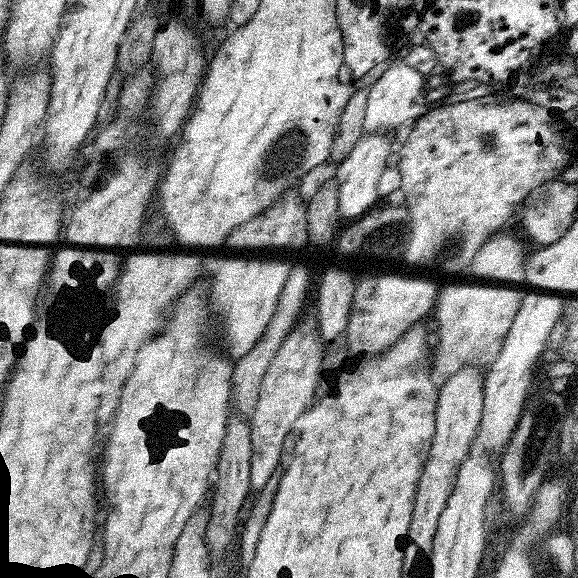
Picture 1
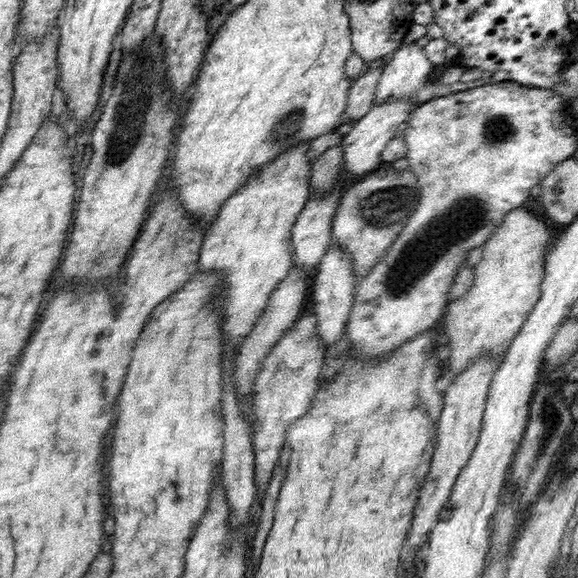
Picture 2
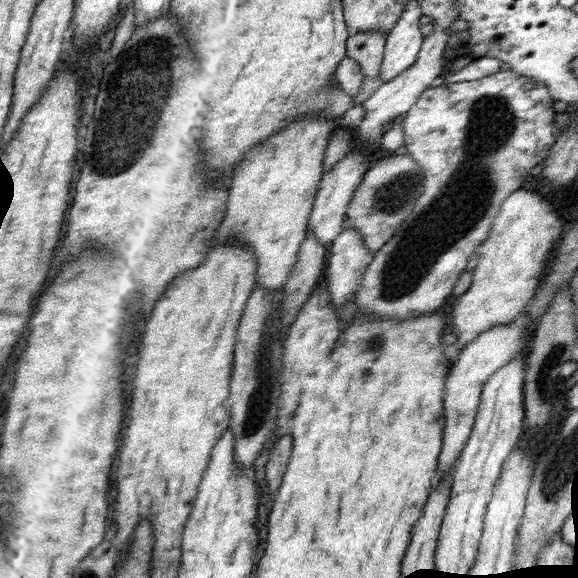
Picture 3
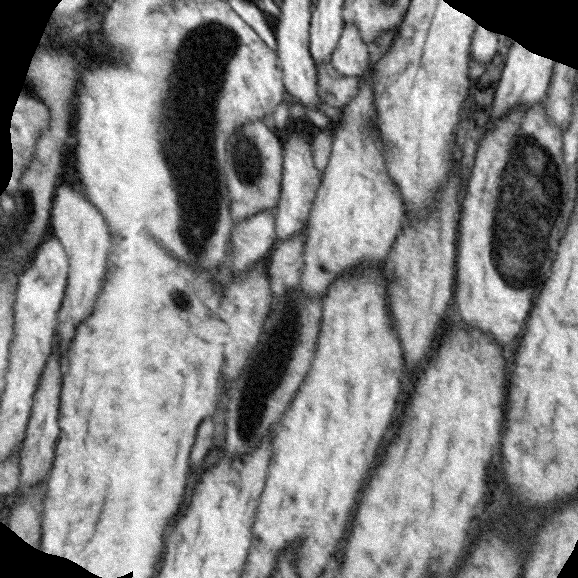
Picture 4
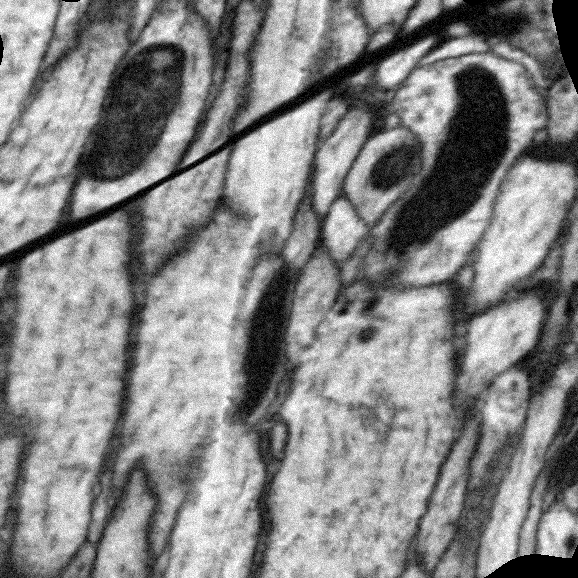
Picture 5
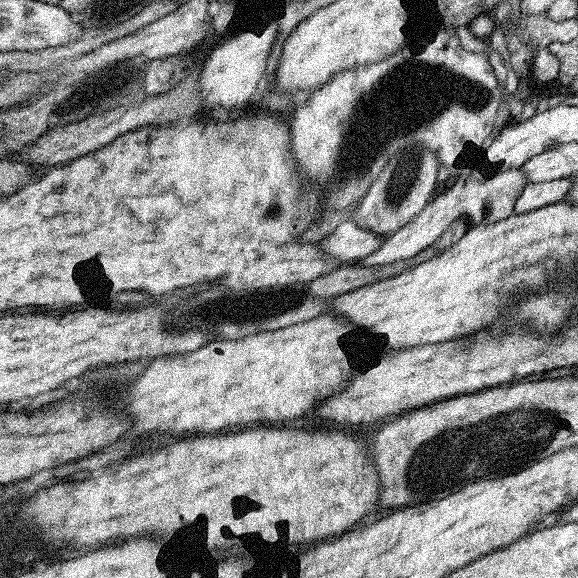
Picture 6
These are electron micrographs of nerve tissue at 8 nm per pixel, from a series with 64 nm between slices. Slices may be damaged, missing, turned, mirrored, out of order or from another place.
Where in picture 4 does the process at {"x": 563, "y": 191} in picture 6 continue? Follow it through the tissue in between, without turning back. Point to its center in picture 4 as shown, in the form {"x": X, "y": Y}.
{"x": 350, "y": 56}

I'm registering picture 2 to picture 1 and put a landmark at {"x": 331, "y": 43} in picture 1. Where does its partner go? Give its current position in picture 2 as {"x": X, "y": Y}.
{"x": 337, "y": 32}

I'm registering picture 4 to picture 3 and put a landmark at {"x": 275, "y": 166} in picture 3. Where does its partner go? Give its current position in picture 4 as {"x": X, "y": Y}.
{"x": 363, "y": 206}

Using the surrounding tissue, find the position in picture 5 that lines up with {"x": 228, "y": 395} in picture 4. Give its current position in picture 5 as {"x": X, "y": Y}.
{"x": 277, "y": 396}

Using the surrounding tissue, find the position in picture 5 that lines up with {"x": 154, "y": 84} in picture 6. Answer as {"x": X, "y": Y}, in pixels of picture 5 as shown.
{"x": 498, "y": 413}

